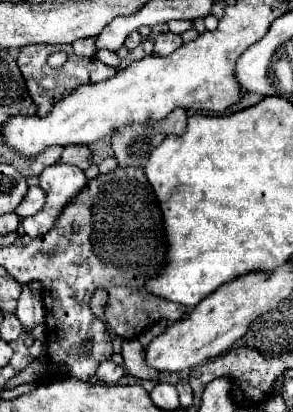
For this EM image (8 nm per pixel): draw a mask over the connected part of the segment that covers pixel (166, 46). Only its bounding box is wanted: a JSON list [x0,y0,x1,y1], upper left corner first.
[153,33,183,55]

